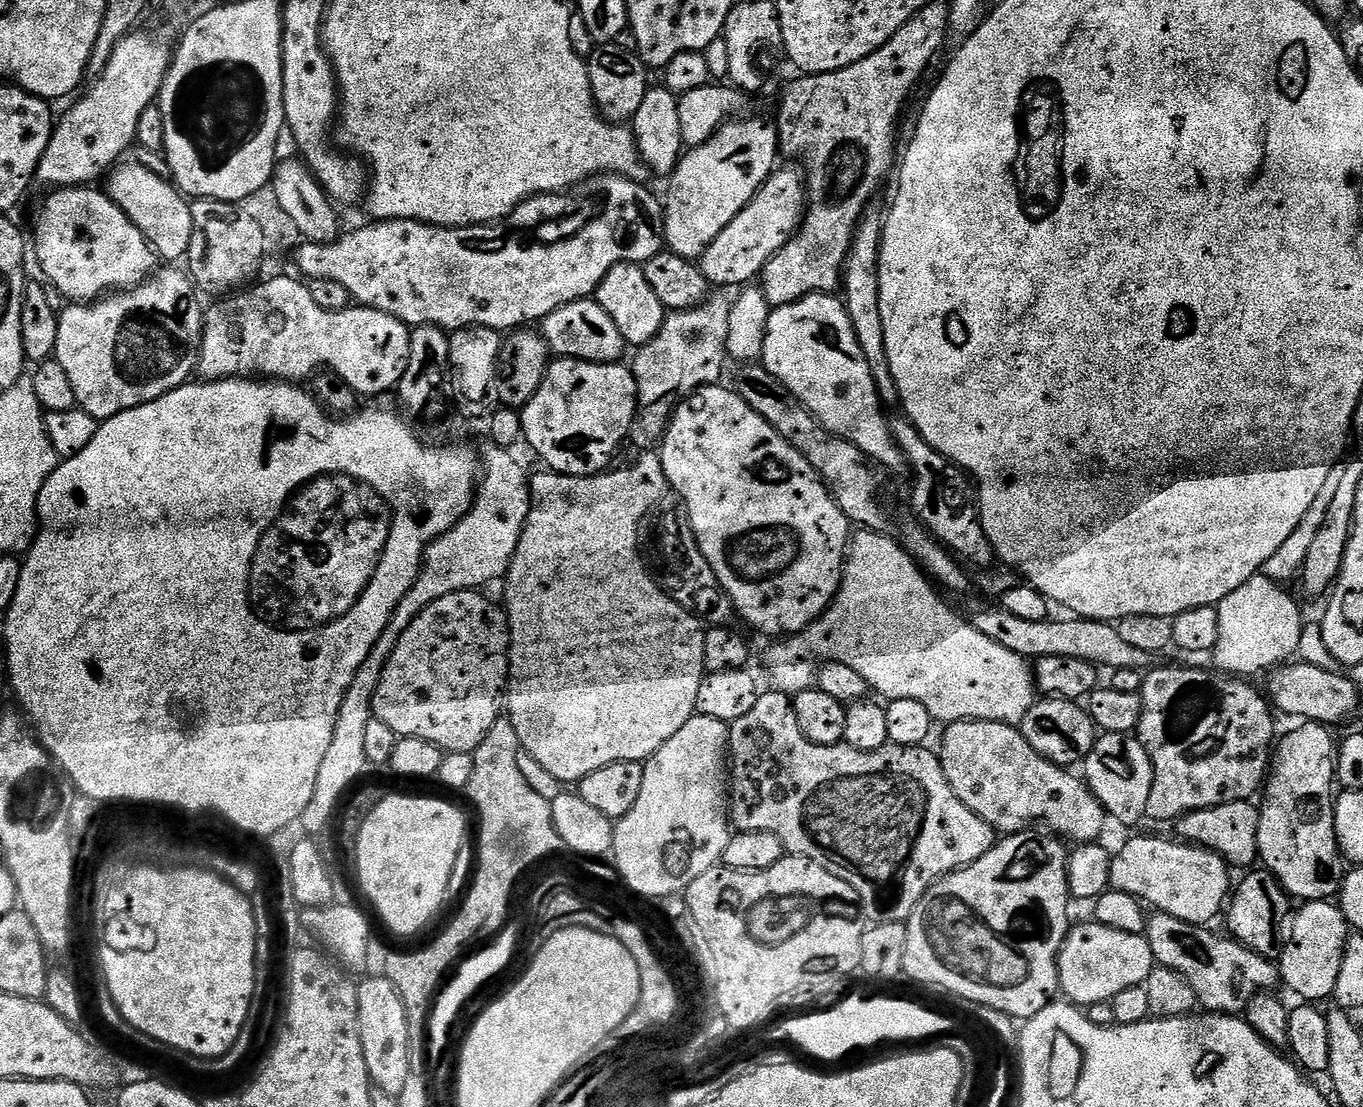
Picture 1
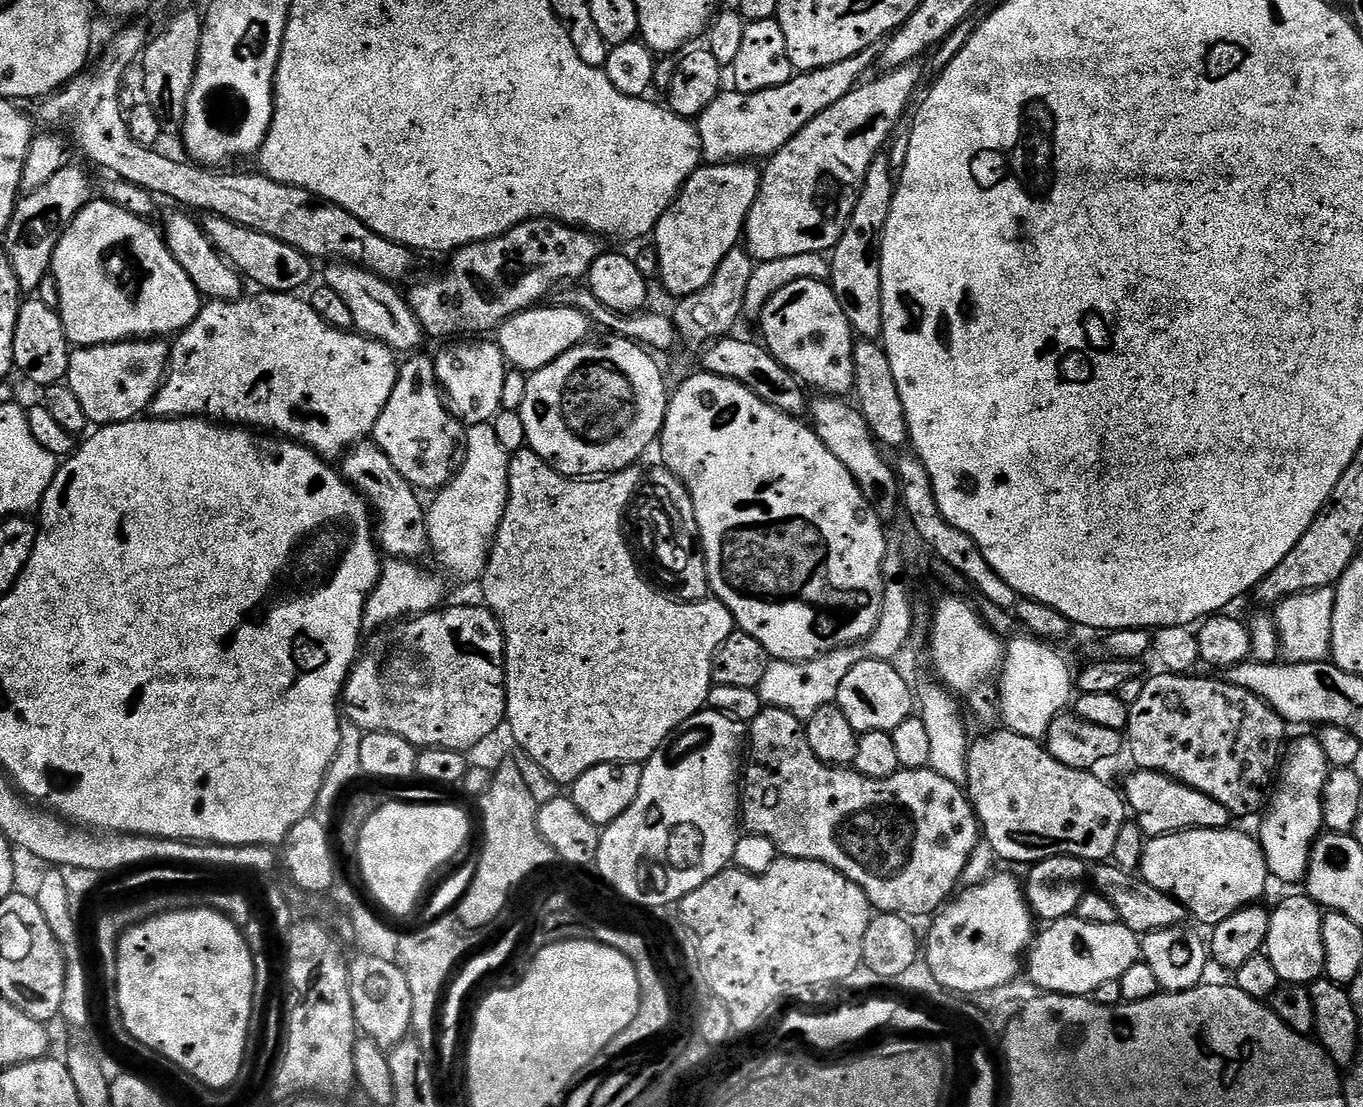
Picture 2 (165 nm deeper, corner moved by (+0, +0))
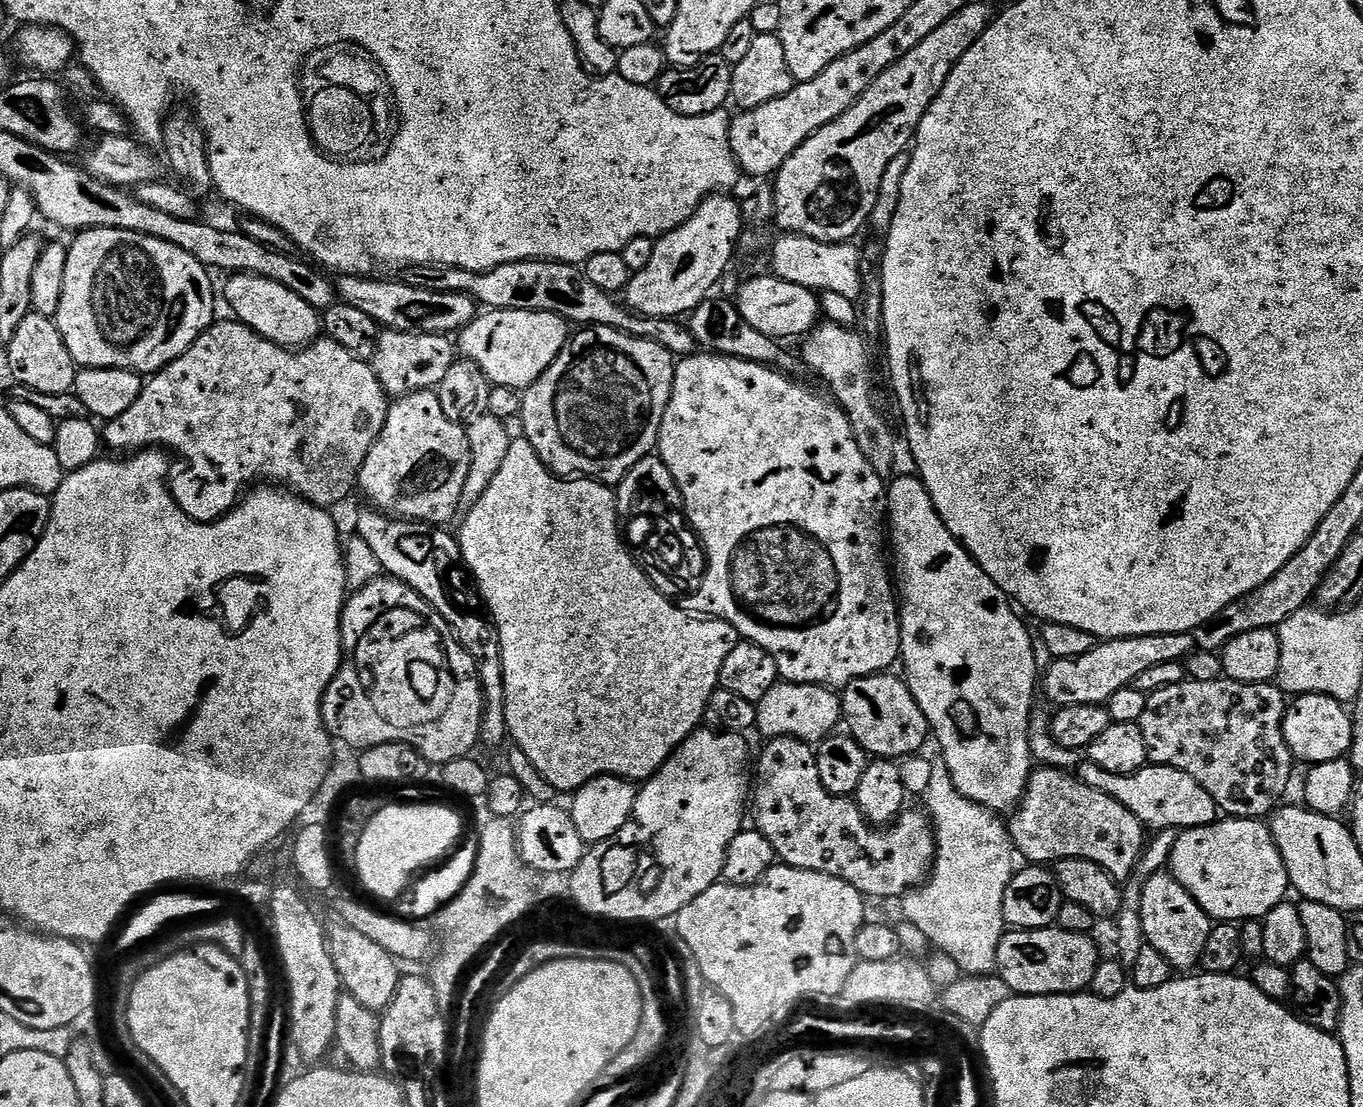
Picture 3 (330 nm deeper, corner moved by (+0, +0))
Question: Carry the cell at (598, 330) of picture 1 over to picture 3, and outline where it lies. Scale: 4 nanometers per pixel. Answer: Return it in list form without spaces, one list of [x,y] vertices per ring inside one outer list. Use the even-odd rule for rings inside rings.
[[[484,310],[460,329],[458,352],[463,359],[476,364],[492,386],[526,390],[555,362],[569,339],[570,325],[558,314],[534,310]]]

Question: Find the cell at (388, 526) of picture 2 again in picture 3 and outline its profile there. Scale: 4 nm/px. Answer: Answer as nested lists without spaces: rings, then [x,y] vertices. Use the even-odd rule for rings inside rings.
[[[367,510],[356,520],[355,531],[374,550],[381,569],[391,579],[410,586],[456,633],[456,640],[476,663],[480,689],[484,695],[484,709],[480,723],[479,743],[496,748],[509,739],[506,722],[506,698],[504,697],[504,667],[498,630],[488,614],[483,596],[476,587],[476,580],[464,564],[460,542],[443,527],[435,524],[401,522],[382,512]]]

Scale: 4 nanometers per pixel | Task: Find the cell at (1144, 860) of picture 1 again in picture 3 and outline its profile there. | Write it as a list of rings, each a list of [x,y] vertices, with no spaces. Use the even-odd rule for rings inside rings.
[[[1220,818],[1215,824],[1185,828],[1172,840],[1168,868],[1202,910],[1216,922],[1263,921],[1290,892],[1288,871],[1263,819]]]

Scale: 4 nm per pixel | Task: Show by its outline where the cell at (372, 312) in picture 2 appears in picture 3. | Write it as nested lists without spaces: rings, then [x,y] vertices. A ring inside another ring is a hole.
[[[393,328],[381,331],[378,338],[378,350],[370,361],[378,382],[389,397],[399,398],[415,392],[436,390],[449,372],[453,363],[458,360],[458,348],[451,344],[448,336],[438,334],[410,334]]]

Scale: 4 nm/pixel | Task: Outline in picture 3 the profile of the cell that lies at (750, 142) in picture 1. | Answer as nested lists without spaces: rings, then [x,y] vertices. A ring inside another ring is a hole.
[[[728,194],[707,196],[698,206],[698,210],[694,210],[689,220],[656,240],[654,255],[650,257],[646,270],[635,273],[622,293],[627,307],[649,318],[684,318],[701,302],[709,299],[711,292],[708,291],[723,278],[732,255],[737,255],[740,234],[746,227],[745,213],[742,208],[740,212],[739,202],[731,200],[730,197]]]

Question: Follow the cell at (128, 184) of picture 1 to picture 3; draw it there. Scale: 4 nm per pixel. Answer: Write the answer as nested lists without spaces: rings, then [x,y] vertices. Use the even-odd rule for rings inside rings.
[[[232,274],[227,277],[228,285],[222,288],[222,296],[228,299],[232,307],[231,315],[254,330],[262,338],[274,342],[283,348],[299,350],[308,347],[321,335],[322,316],[317,309],[310,306],[294,290],[286,290],[282,282],[270,282],[261,276],[250,274]]]

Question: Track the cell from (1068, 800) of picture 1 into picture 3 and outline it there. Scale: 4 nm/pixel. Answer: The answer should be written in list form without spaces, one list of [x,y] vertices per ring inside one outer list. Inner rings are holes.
[[[1047,766],[1033,771],[1024,797],[1011,813],[1007,826],[1013,849],[1028,859],[1025,861],[1048,866],[1066,858],[1082,858],[1102,866],[1117,882],[1131,880],[1146,847],[1144,825],[1122,806],[1122,802],[1086,786],[1079,775]]]

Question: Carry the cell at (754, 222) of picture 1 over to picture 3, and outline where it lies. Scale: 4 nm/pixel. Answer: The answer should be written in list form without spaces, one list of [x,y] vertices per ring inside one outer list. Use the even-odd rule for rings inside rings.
[[[968,3],[958,10],[958,14],[954,14],[954,18],[946,18],[946,22],[942,22],[942,26],[938,26],[930,38],[922,38],[922,42],[918,42],[918,46],[914,46],[906,58],[898,58],[894,66],[878,74],[876,81],[860,95],[854,106],[850,106],[850,110],[846,110],[846,114],[834,118],[834,122],[822,126],[822,130],[806,138],[806,142],[802,142],[802,146],[798,146],[798,150],[794,150],[794,154],[790,154],[790,158],[786,158],[783,166],[776,171],[772,184],[775,227],[780,227],[781,233],[814,238],[823,244],[849,243],[852,235],[869,223],[886,166],[898,154],[909,151],[926,110],[942,90],[946,78],[950,78],[962,54],[966,54],[966,50],[970,50],[970,46],[982,38],[993,19],[994,12],[986,5]]]

